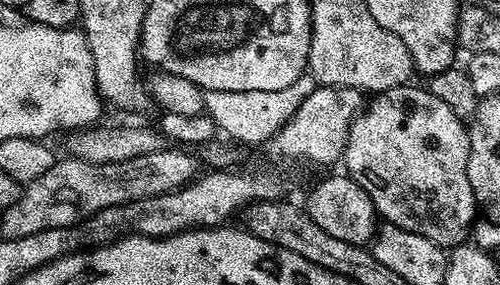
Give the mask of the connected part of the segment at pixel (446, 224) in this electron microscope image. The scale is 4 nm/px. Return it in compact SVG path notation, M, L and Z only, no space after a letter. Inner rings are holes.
M414 86L384 89L363 106L348 129L344 171L372 197L374 210L385 222L408 229L408 233L420 233L420 237L428 237L437 247L451 249L467 242L466 234L474 223L474 214L477 216L480 211L468 182L470 132L467 124L456 117L444 101L432 97L425 86Z

